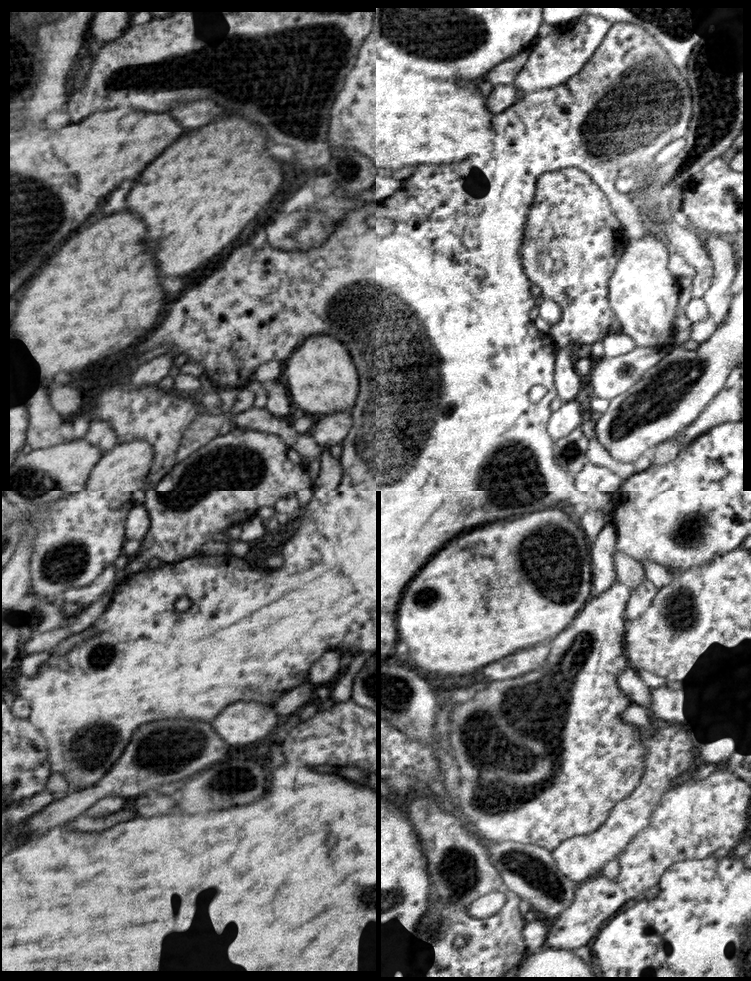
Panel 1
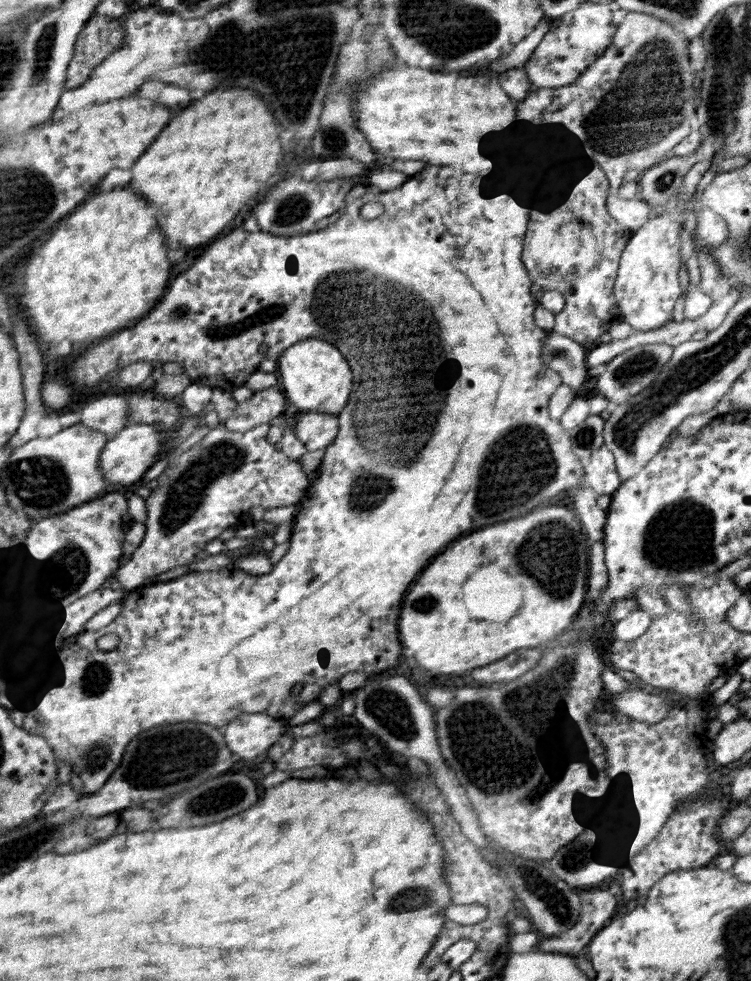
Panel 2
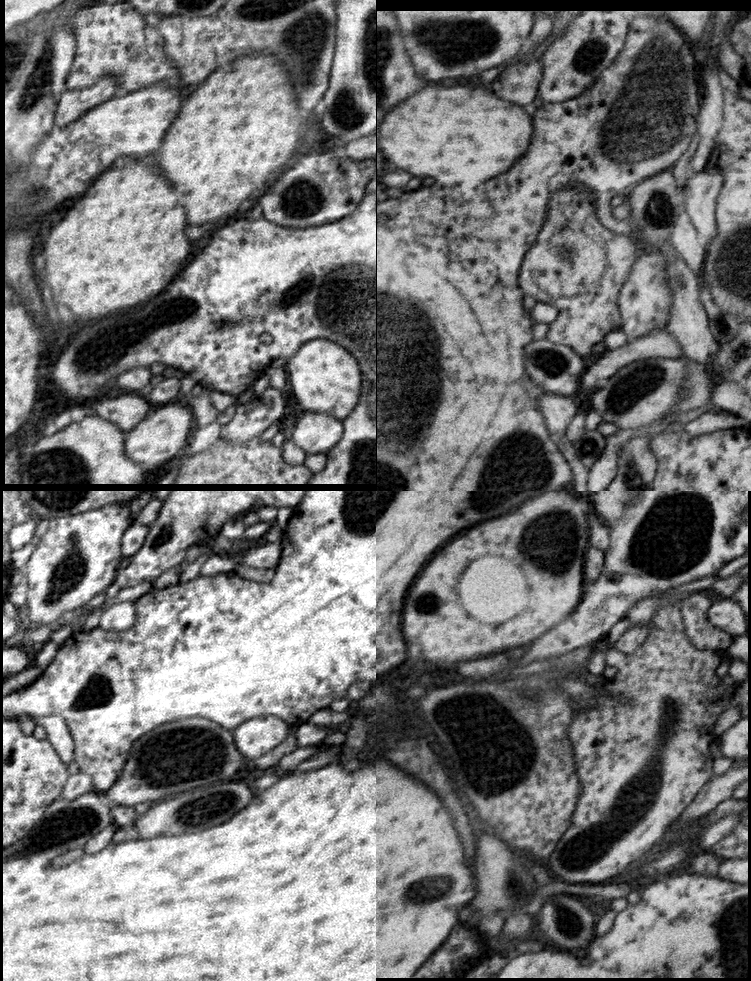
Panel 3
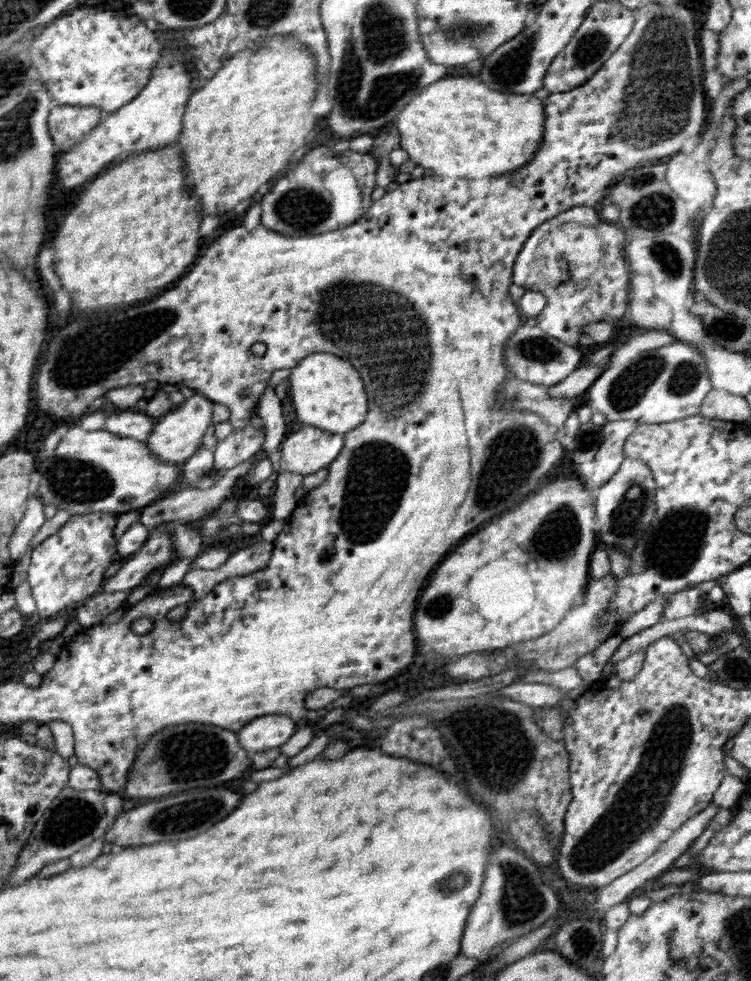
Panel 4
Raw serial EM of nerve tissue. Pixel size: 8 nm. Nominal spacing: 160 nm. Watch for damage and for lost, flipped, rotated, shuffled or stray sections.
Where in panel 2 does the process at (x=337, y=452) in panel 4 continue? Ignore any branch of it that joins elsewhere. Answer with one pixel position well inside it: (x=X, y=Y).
(x=316, y=431)

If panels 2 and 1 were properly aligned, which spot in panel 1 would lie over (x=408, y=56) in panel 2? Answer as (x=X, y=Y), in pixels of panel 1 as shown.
(x=399, y=64)

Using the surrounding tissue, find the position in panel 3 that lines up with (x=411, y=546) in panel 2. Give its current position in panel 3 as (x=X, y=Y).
(x=408, y=542)

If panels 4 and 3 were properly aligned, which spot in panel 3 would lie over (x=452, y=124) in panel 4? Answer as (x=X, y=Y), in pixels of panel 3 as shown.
(x=453, y=135)

